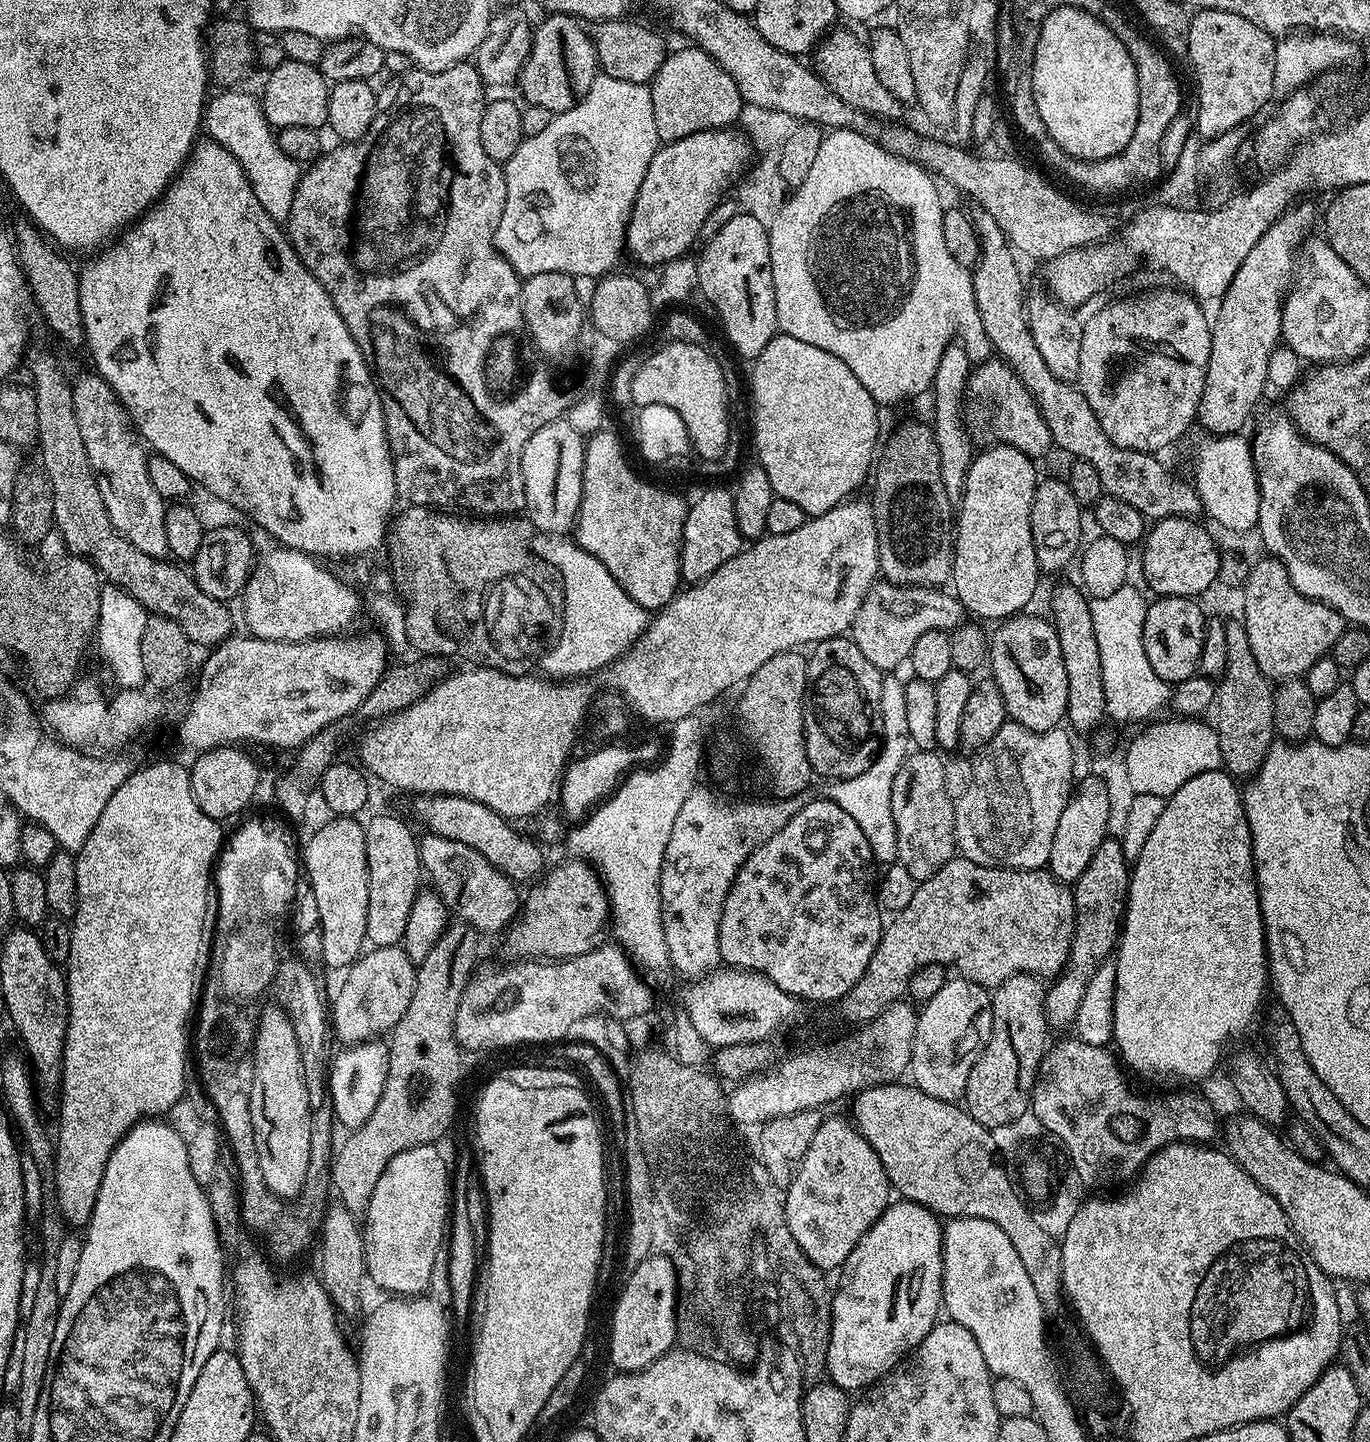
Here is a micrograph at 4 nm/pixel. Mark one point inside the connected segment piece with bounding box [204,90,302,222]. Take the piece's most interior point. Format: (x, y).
(238, 123)

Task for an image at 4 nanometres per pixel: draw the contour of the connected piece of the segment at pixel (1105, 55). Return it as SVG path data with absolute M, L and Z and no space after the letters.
M1066 2L1058 10L1046 14L1040 27L1036 53L1032 59L1032 93L1038 114L1042 114L1042 122L1048 131L1048 138L1052 139L1068 155L1076 156L1082 160L1110 158L1119 154L1130 142L1130 134L1134 134L1134 126L1138 122L1138 74L1134 70L1134 62L1130 58L1126 46L1114 34L1114 30L1107 28L1097 16L1091 16L1083 7L1071 8L1071 3Z

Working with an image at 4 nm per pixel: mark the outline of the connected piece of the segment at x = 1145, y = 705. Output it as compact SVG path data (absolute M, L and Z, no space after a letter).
M1125 584L1107 598L1093 598L1089 604L1101 655L1107 717L1118 722L1146 722L1157 717L1154 715L1169 705L1172 690L1154 673L1146 656L1142 630L1145 626L1147 599L1144 600L1132 584Z

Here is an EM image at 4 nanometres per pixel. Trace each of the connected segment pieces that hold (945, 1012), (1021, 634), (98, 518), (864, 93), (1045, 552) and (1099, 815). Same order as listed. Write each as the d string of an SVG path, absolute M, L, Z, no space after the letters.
M949 978L942 990L919 1009L916 1018L910 1067L915 1087L930 1094L930 1098L963 1101L970 1070L991 1038L992 997L989 989L963 978Z
M1017 614L999 621L996 629L991 629L988 645L988 664L992 673L990 679L998 686L1006 702L1009 717L1015 723L1026 726L1035 732L1045 732L1057 727L1065 719L1068 711L1068 687L1066 686L1066 662L1062 658L1062 646L1058 646L1058 634L1051 619L1040 616Z
M34 346L27 351L26 368L27 364L32 376L30 384L35 394L36 420L42 428L42 440L44 440L44 450L46 450L46 464L48 464L50 490L52 491L53 525L63 538L65 549L77 557L91 560L96 565L97 572L107 583L114 584L130 593L150 614L165 616L178 622L178 626L182 626L182 634L186 634L189 644L193 646L201 644L204 650L211 650L228 639L233 635L234 628L232 628L231 618L224 616L225 601L210 598L210 594L203 592L189 573L187 576L182 569L167 564L169 562L167 559L142 554L142 550L138 550L125 536L113 529L108 511L101 504L99 492L96 491L90 460L84 456L82 440L80 440L78 426L76 426L78 420L74 408L72 384L66 380L59 362L42 348Z
M833 27L816 45L816 75L828 83L830 90L834 90L834 94L838 94L842 102L885 122L899 121L902 105L894 98L894 94L890 94L890 90L886 90L886 86L882 86L882 82L878 82L878 74L874 74L874 62L868 53L869 45L865 41L863 44L850 29L840 27Z
M1041 479L1037 483L1034 506L1030 506L1030 534L1034 538L1034 554L1041 573L1064 572L1071 564L1073 567L1082 548L1080 512L1082 506L1078 498L1074 498L1074 490L1070 490L1067 479Z
M1099 774L1084 776L1081 780L1079 777L1072 789L1072 797L1066 802L1066 810L1062 810L1062 818L1058 818L1058 826L1054 830L1054 843L1050 845L1050 858L1046 865L1052 877L1069 886L1082 878L1082 870L1086 870L1086 866L1090 866L1090 858L1094 858L1094 850L1098 850L1098 846L1102 846L1109 835L1109 816L1109 795L1103 778Z

